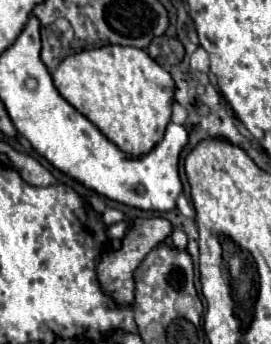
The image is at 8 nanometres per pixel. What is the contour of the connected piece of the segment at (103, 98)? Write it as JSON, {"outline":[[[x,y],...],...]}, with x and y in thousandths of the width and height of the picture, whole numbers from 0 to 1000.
{"outline":[[[450,131],[317,142],[251,160],[192,224],[221,276],[266,311],[280,311],[325,352],[339,352],[421,422],[435,422],[458,445],[487,456],[546,445],[598,404],[605,375],[627,358],[635,299],[642,299],[642,230],[605,195],[590,195],[568,172],[554,172],[554,160],[531,142],[450,137]]]}

